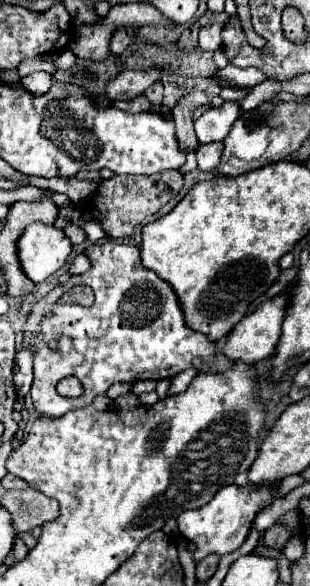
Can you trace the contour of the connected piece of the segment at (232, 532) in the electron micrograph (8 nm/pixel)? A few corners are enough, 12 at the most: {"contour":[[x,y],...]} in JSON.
{"contour":[[280,482],[244,494],[226,486],[178,516],[198,562],[244,544],[256,514],[276,500]]}

